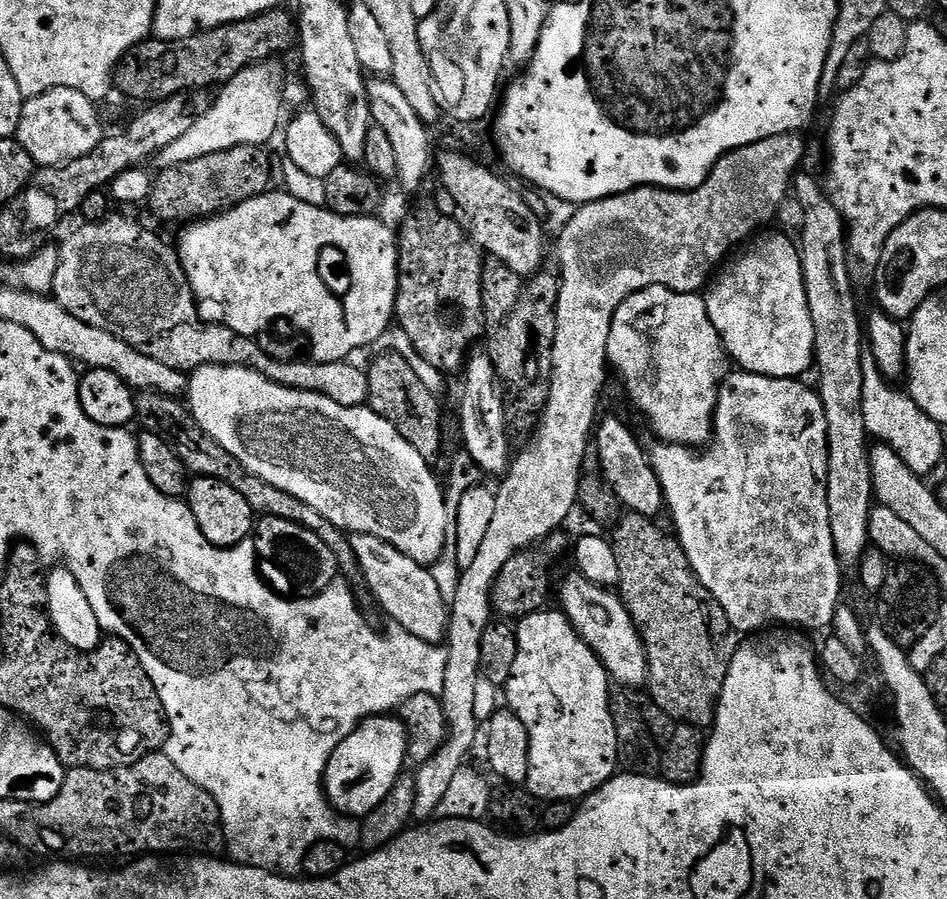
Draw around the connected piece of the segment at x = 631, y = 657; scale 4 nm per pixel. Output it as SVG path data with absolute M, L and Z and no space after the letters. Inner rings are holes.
M571 574L560 584L560 604L568 621L576 628L576 633L594 650L594 654L604 664L609 677L617 685L633 690L648 679L648 656L640 632L630 618L628 608L615 591L600 588L579 574Z

